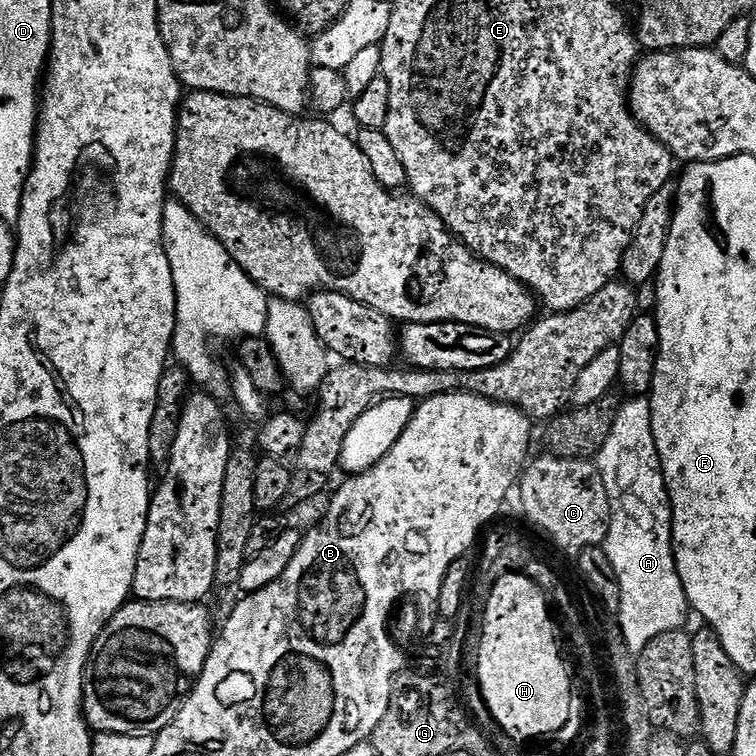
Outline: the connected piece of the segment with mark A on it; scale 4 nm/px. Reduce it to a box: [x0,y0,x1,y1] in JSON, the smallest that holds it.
[596,398,690,654]

